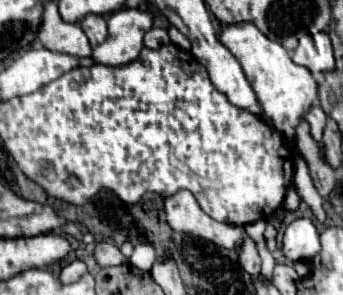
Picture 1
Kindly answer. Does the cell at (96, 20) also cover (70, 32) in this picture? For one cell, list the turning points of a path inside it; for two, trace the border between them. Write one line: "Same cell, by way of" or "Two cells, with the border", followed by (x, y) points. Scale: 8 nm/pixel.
Two cells, with the border (79, 23), (80, 27), (82, 28), (82, 31), (84, 31), (86, 37), (88, 37), (88, 41), (90, 42), (90, 45), (93, 48)

